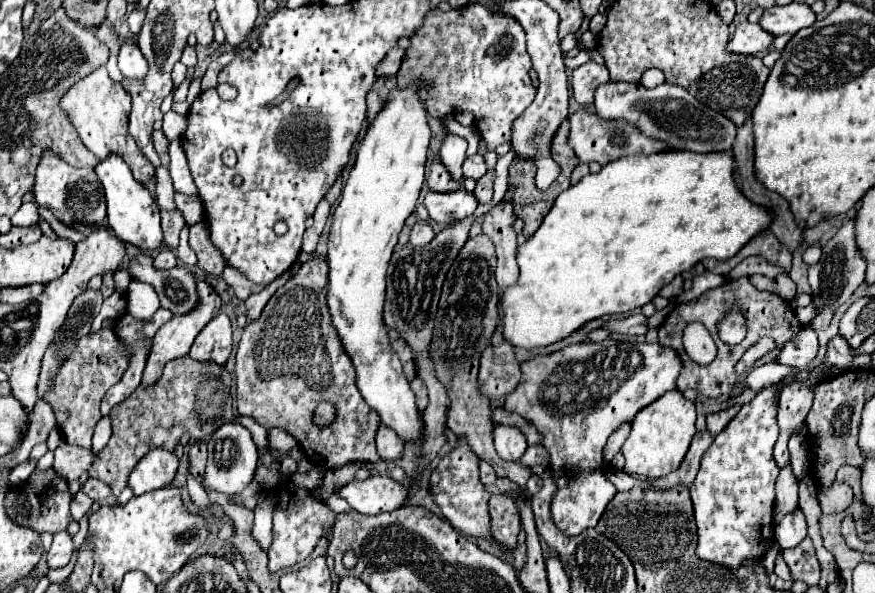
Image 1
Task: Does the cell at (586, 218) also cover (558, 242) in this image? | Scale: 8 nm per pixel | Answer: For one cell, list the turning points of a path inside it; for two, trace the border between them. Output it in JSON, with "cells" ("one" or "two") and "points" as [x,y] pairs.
{"cells":"one","points":[[575,228]]}

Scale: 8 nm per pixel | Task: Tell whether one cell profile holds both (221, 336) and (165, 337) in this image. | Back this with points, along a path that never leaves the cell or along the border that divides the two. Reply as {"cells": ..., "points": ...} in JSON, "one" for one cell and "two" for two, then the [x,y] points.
{"cells":"two","points":[[189,354],[197,335],[220,312]]}

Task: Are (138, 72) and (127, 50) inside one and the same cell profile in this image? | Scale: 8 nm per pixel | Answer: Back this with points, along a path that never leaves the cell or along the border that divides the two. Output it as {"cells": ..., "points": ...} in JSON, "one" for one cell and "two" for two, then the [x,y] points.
{"cells":"one","points":[[125,59]]}

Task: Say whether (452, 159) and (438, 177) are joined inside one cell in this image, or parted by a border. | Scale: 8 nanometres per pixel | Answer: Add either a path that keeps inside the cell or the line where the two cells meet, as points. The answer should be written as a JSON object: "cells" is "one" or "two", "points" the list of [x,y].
{"cells":"two","points":[[438,158],[440,158],[441,163],[449,172],[451,179],[461,183]]}

